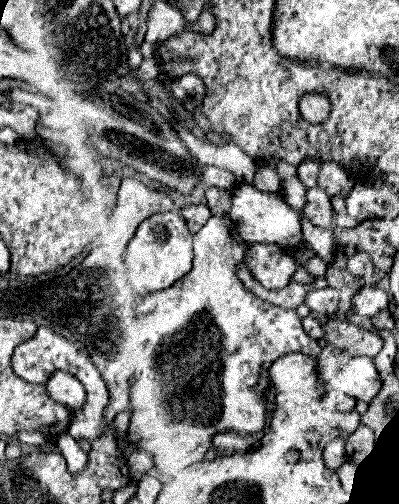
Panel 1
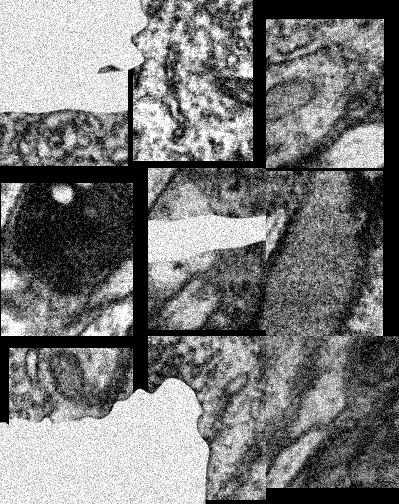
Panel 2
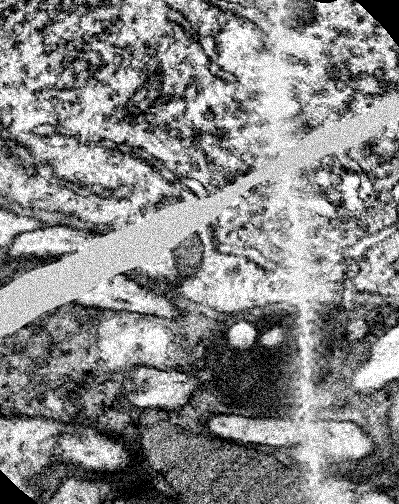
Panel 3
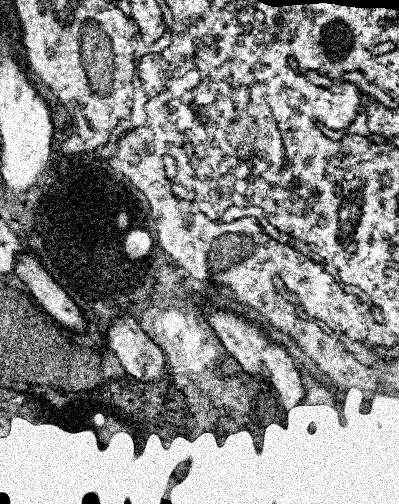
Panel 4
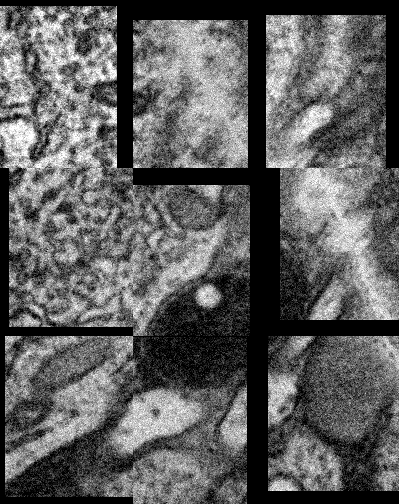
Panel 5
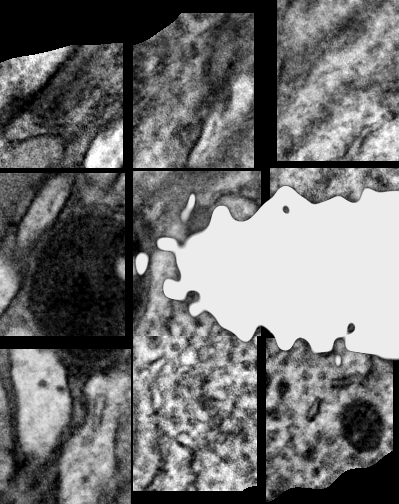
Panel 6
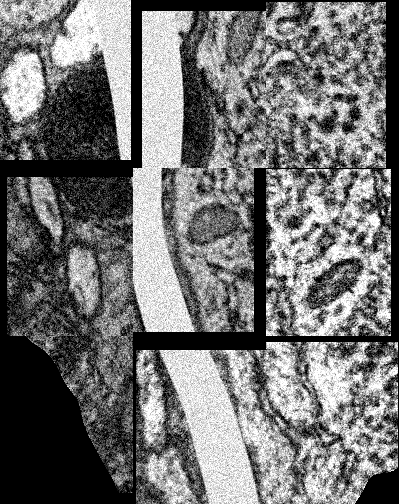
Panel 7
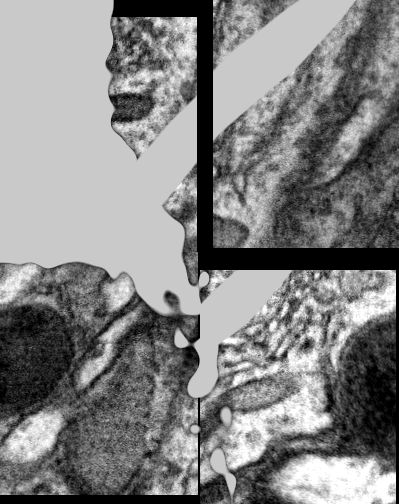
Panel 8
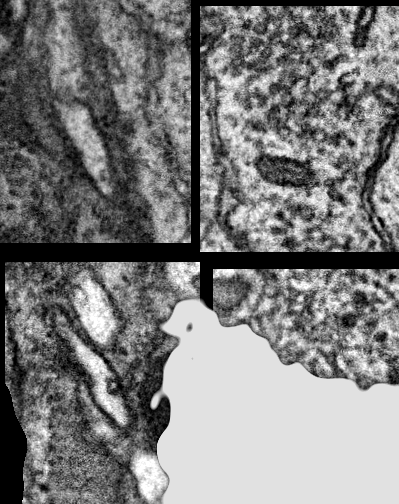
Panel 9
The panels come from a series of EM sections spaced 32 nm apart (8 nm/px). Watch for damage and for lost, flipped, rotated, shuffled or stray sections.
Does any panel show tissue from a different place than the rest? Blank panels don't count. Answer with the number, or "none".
1

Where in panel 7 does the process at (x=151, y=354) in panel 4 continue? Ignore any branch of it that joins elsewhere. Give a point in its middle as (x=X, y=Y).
(x=85, y=286)

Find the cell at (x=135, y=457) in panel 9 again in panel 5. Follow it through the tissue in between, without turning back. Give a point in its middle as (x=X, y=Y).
(x=275, y=392)

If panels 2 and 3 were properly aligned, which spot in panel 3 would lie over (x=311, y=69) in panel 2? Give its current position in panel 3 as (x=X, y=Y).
(x=390, y=253)

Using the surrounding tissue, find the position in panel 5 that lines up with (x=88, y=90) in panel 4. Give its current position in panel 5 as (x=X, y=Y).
(x=98, y=366)

